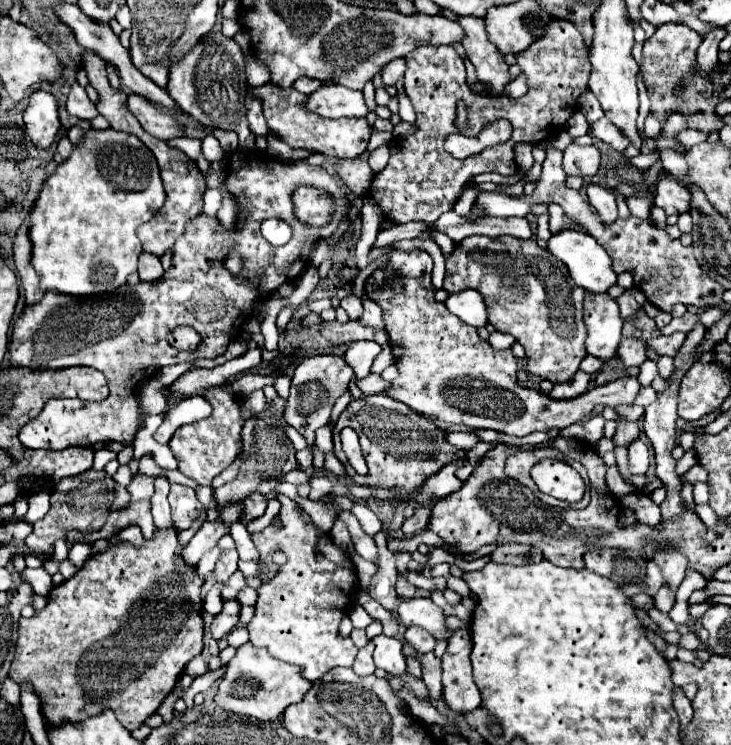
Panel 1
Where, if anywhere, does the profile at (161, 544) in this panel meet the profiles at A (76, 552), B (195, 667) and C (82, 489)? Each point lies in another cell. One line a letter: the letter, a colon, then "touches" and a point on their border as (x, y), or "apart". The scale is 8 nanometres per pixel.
A: touches (85, 562)
B: touches (192, 660)
C: apart

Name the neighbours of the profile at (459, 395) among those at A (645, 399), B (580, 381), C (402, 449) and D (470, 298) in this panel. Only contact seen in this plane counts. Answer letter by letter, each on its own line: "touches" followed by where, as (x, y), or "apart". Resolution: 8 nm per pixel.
A: touches (636, 394)
B: touches (570, 398)
C: touches (408, 406)
D: touches (459, 318)

